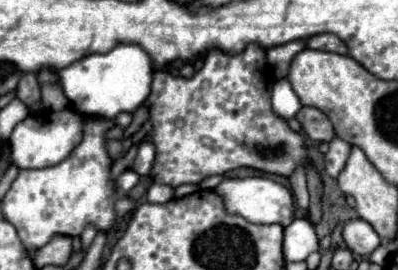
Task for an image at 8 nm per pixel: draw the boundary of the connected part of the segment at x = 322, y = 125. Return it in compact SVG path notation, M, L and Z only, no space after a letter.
M303 107L297 113L297 119L303 123L303 133L313 141L331 141L335 137L331 121L315 107Z

